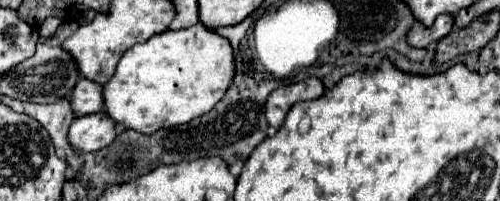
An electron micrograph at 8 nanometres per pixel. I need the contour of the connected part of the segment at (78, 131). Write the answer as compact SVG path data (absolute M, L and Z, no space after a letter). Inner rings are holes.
M105 113L85 115L69 127L69 143L81 151L97 151L109 147L117 137L117 123Z

